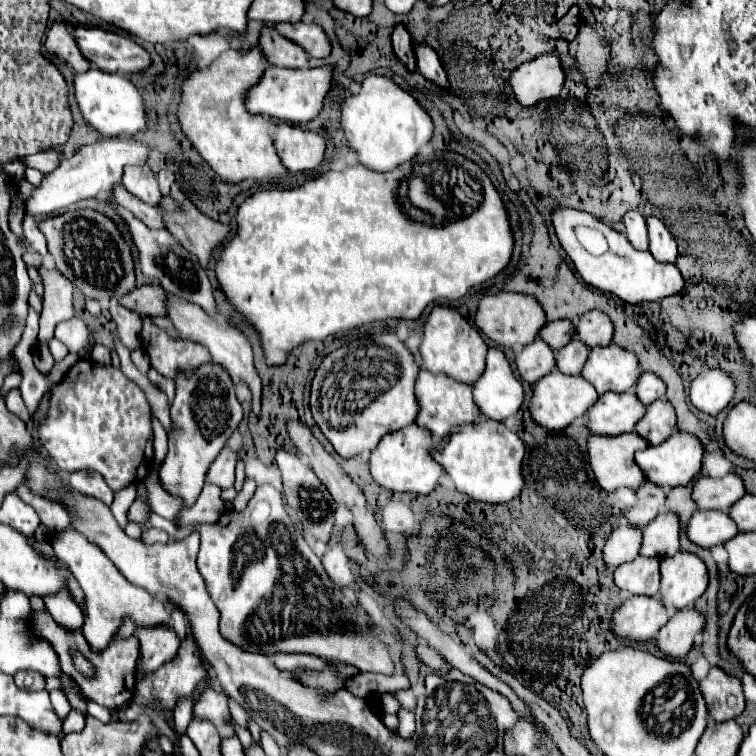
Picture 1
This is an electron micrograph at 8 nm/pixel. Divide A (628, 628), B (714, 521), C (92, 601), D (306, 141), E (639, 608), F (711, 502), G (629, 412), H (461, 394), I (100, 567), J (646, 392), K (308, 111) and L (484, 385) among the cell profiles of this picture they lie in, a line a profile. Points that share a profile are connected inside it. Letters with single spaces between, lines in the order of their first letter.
A E
B
C I
D
F
G
H
J
K
L

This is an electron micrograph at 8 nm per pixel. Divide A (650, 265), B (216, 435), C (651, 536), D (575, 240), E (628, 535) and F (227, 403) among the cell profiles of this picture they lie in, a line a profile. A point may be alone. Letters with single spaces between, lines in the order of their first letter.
A D
B F
C
E

